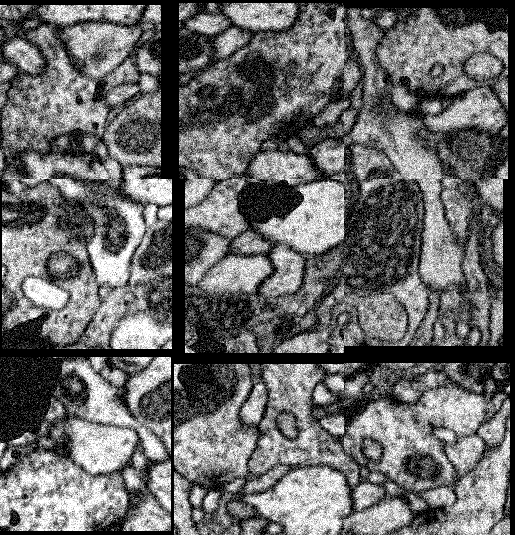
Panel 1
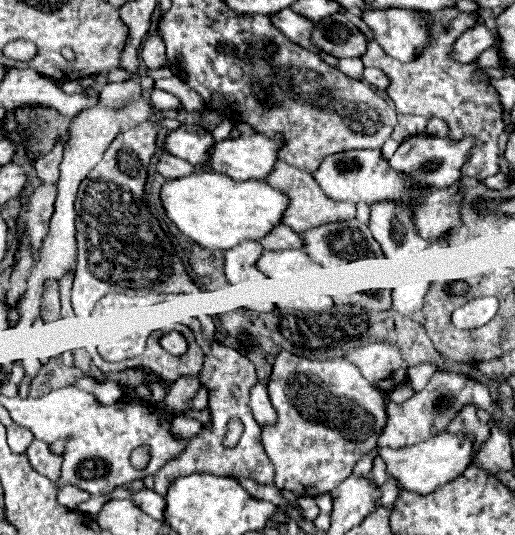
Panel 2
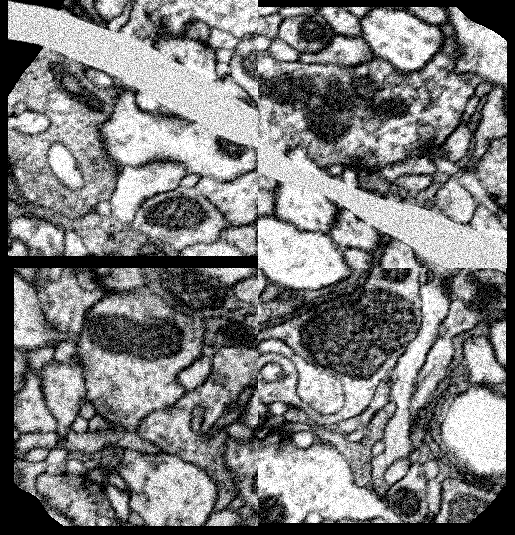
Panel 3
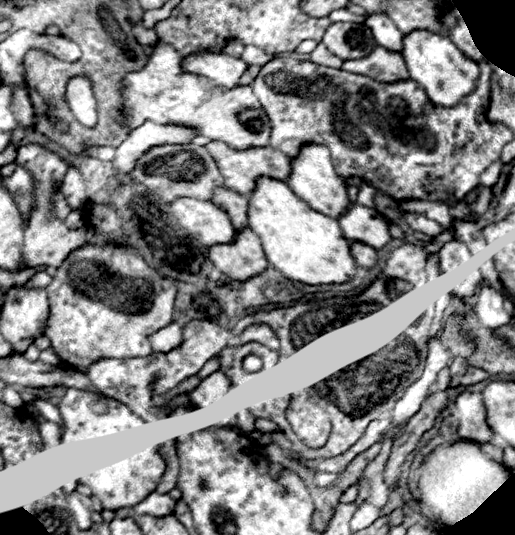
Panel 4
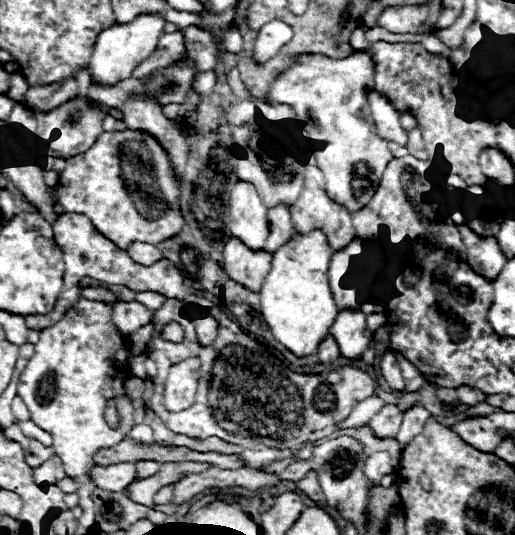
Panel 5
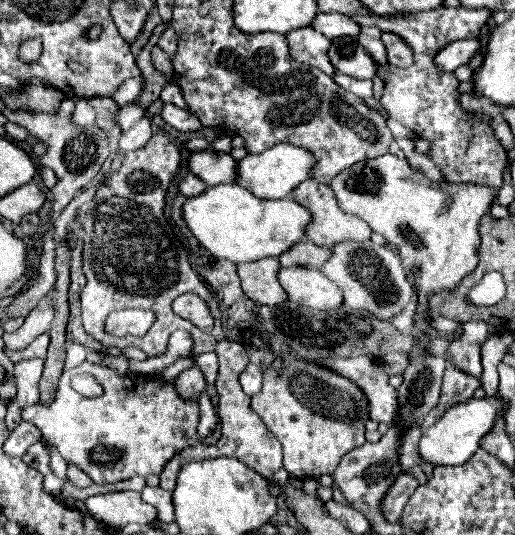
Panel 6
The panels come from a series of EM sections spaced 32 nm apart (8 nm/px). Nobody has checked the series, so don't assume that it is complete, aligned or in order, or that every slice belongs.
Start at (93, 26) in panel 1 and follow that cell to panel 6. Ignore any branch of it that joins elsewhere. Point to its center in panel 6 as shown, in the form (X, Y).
(399, 56)

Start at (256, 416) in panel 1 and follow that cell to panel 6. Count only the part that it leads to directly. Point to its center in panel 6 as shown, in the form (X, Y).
(251, 378)

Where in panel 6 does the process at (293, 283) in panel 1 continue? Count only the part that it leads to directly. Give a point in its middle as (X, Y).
(258, 280)

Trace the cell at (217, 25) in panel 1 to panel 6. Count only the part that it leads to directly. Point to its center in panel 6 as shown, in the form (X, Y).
(333, 25)

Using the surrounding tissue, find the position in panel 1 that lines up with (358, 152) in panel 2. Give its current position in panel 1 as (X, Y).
(142, 169)

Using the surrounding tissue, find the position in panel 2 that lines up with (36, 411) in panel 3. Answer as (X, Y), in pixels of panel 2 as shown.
(367, 534)

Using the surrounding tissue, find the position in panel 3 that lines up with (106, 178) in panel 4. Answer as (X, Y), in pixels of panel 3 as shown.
(105, 233)

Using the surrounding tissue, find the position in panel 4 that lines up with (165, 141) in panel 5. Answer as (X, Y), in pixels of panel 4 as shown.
(93, 243)

